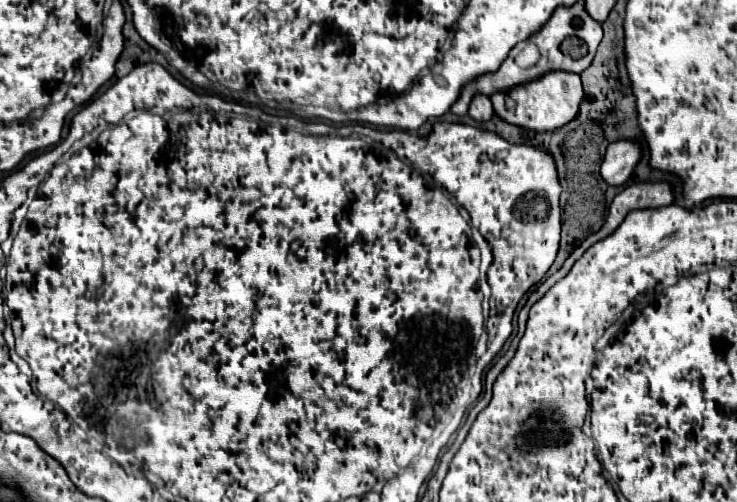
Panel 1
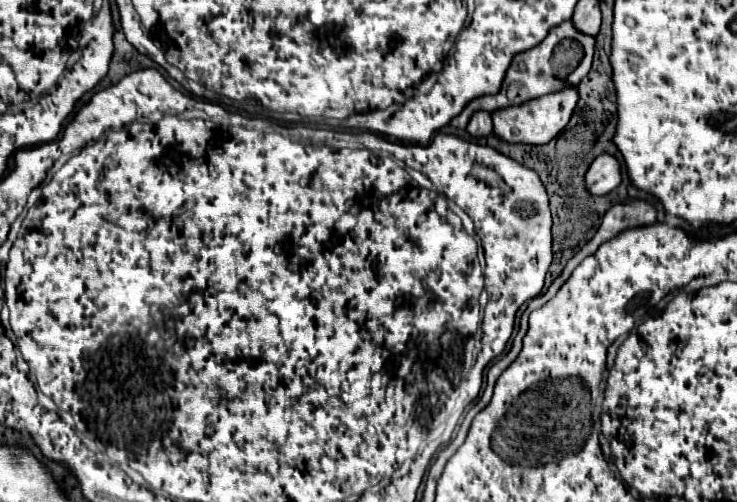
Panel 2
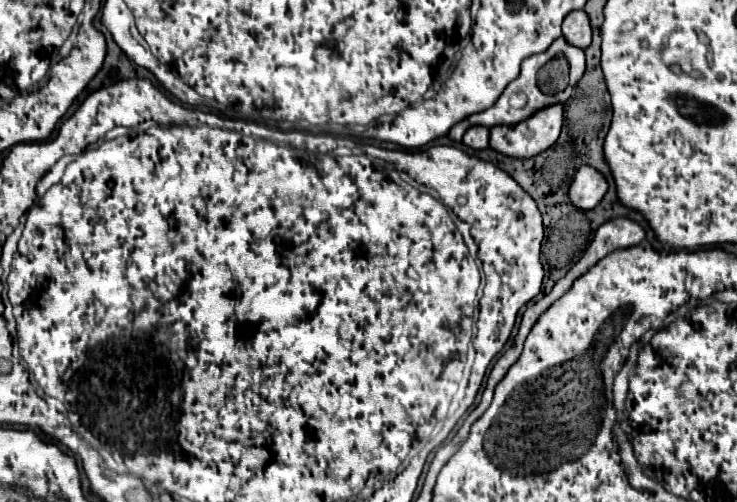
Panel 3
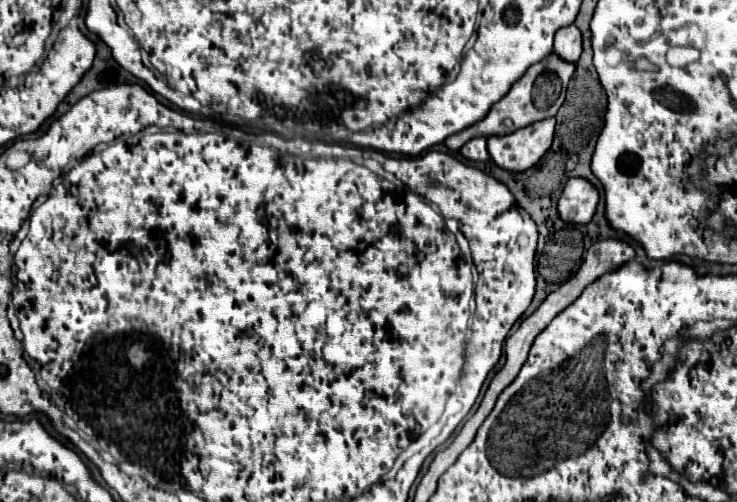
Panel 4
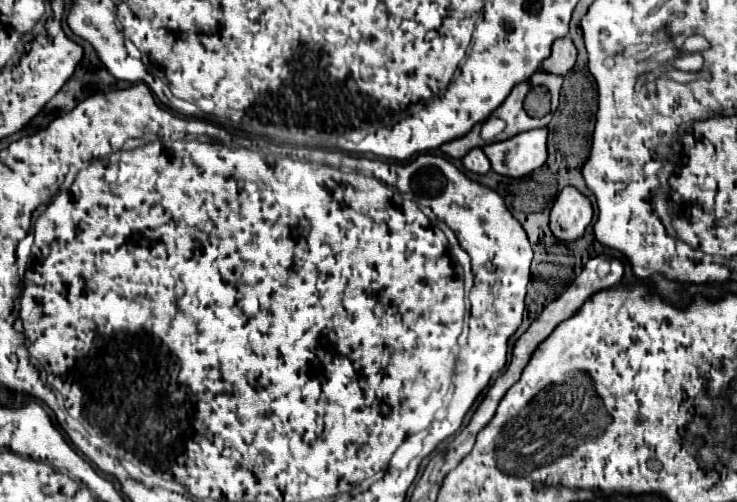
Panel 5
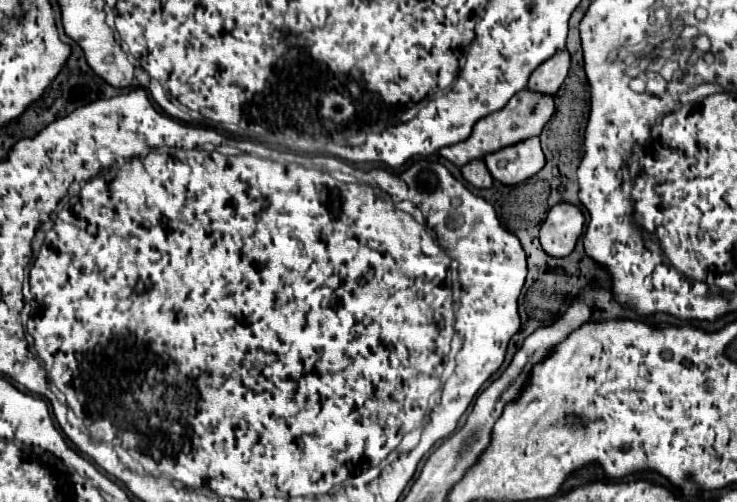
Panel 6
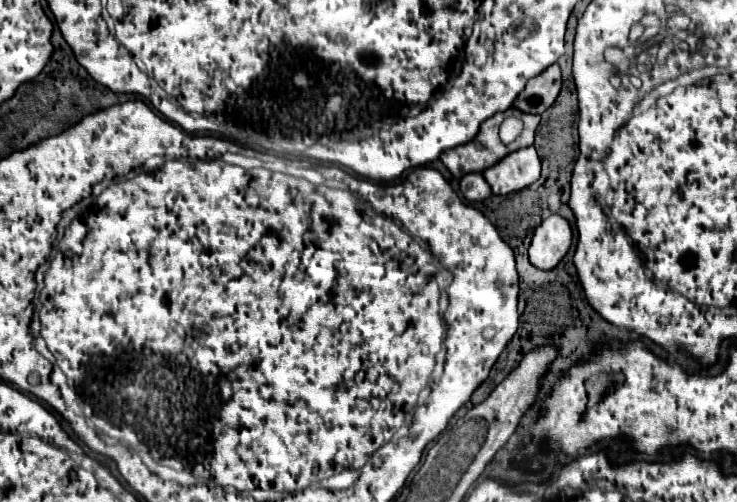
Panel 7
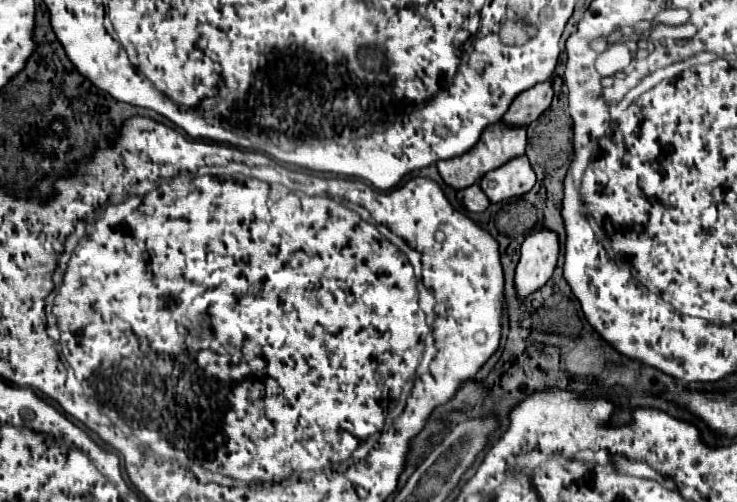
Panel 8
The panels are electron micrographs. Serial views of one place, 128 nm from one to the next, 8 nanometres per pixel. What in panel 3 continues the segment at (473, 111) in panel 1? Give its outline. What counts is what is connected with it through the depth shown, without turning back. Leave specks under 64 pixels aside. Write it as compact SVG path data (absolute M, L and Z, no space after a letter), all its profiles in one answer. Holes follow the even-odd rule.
M472 126L472 128L466 130L462 142L466 146L470 146L470 148L486 148L488 146L488 138L490 138L490 134L488 134L486 126Z

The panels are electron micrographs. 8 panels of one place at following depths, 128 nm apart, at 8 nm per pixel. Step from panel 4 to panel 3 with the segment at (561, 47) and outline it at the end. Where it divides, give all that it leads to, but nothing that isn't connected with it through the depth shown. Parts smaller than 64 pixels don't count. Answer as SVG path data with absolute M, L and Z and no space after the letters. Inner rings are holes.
M574 10L564 18L562 24L562 32L566 34L566 40L570 40L570 44L586 48L592 42L592 26L590 26L590 18L584 10Z

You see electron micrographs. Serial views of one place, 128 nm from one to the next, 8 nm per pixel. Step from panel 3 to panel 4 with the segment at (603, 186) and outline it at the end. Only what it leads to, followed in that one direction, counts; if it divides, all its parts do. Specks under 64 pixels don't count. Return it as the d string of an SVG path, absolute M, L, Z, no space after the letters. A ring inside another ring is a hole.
M582 176L568 178L564 192L558 200L560 218L568 224L588 224L600 200L598 188Z

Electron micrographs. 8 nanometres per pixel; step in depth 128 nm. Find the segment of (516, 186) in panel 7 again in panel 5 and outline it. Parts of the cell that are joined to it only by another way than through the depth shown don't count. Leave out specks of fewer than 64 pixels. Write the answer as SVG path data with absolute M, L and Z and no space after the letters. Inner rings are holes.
M538 128L522 132L510 140L486 144L482 150L492 162L494 172L510 178L522 178L546 162L546 140L548 128Z

